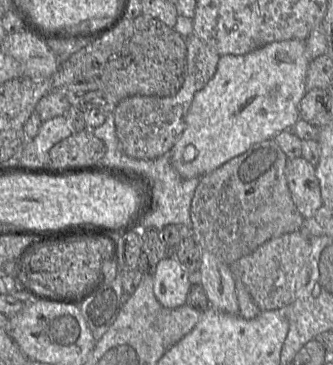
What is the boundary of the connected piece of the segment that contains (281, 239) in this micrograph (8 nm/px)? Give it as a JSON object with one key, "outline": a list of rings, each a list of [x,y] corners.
{"outline":[[[300,231],[273,238],[254,252],[229,265],[236,280],[240,280],[261,311],[280,310],[290,305],[309,280],[310,239]]]}

